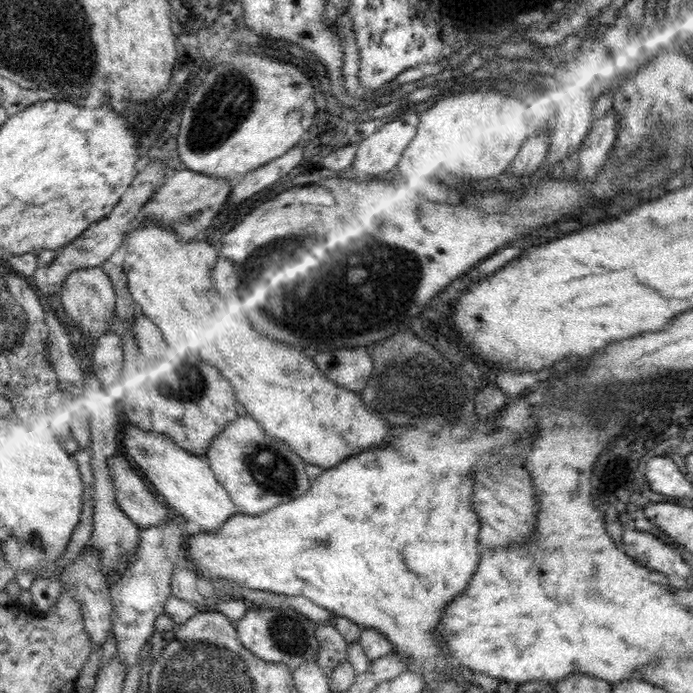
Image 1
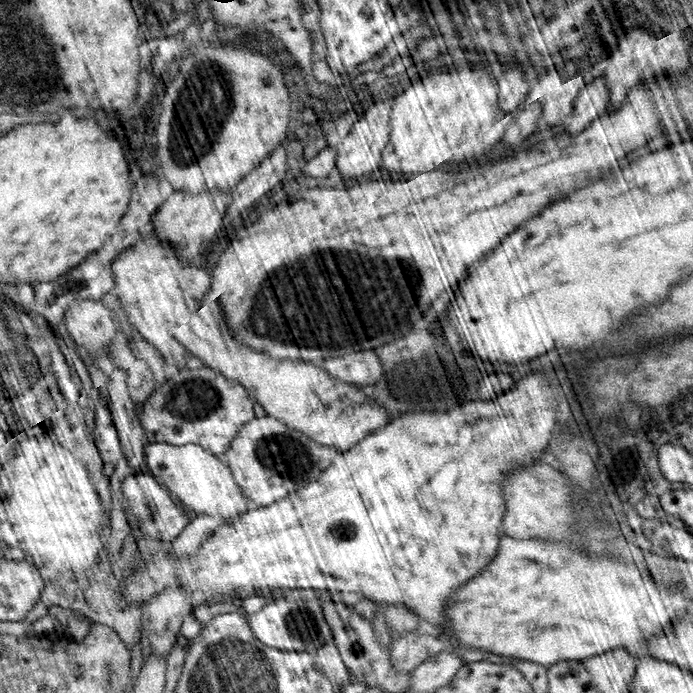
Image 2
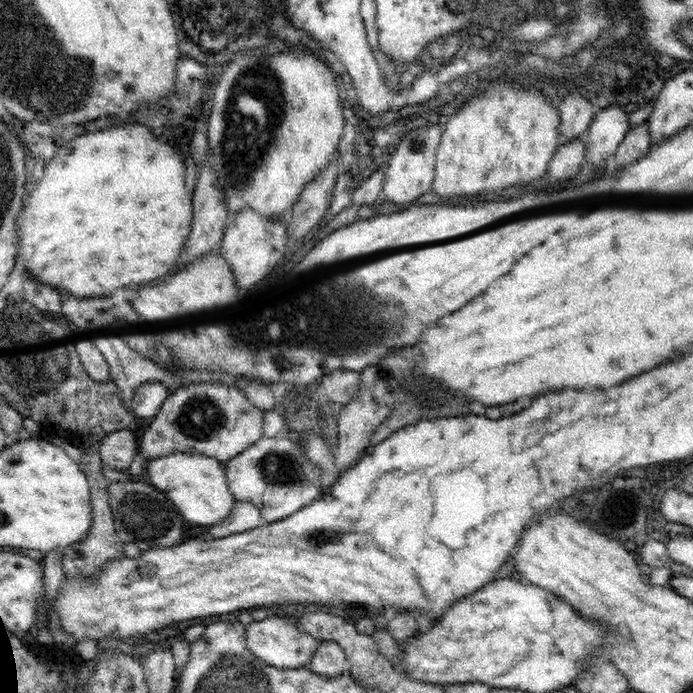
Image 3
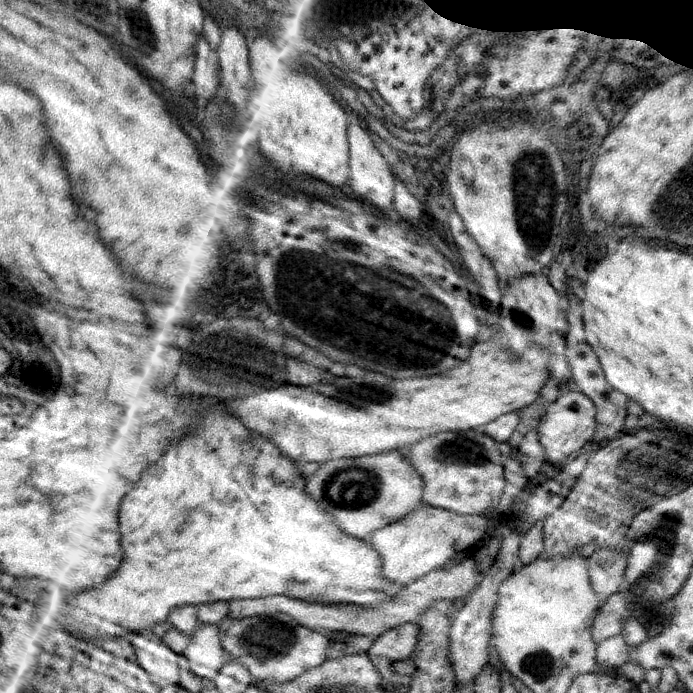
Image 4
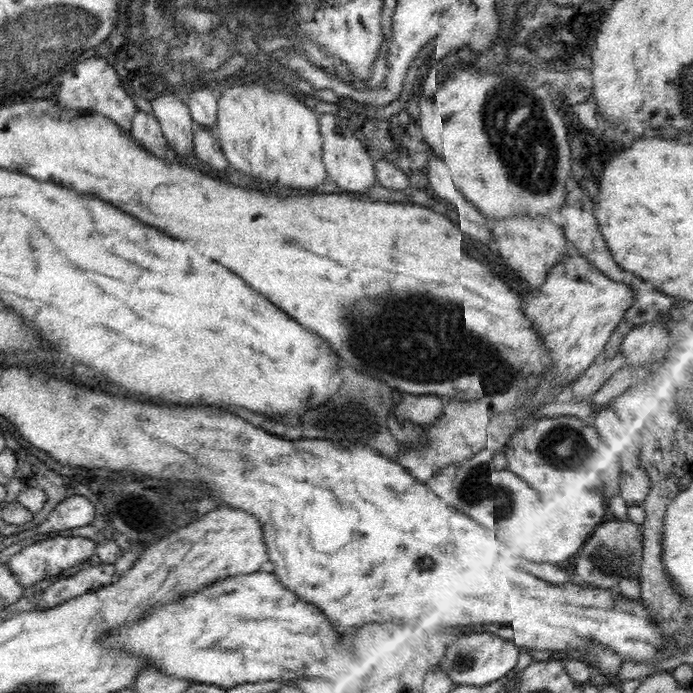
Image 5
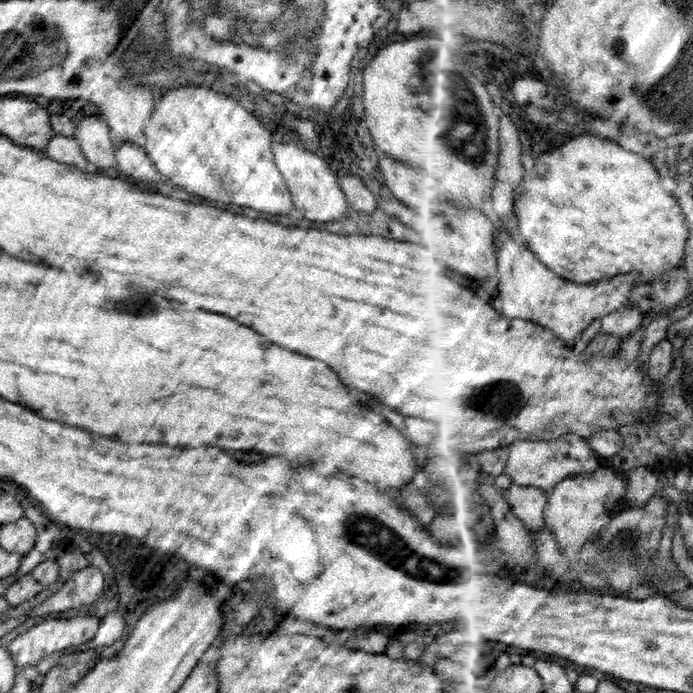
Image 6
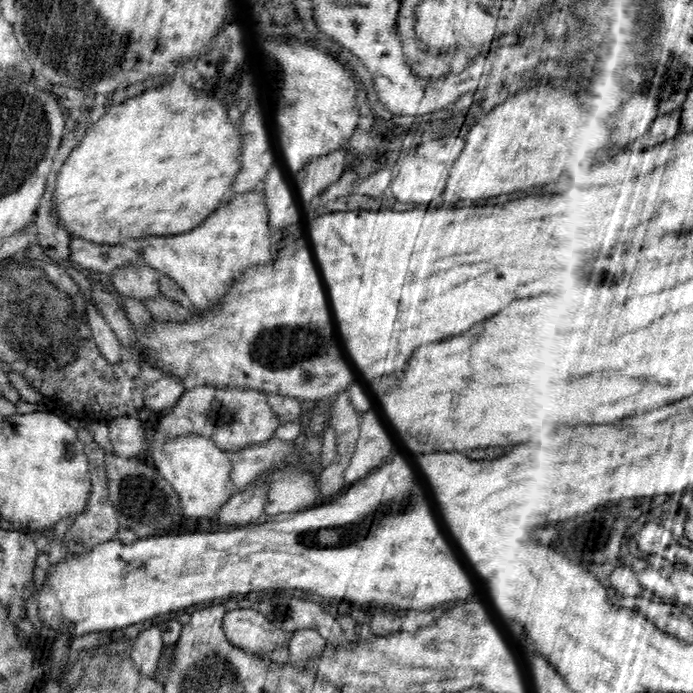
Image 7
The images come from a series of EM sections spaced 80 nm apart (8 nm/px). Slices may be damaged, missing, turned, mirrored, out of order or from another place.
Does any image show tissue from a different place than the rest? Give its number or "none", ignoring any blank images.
none

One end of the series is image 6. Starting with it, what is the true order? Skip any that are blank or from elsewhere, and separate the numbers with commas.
6, 7, 3, 5, 2, 1, 4

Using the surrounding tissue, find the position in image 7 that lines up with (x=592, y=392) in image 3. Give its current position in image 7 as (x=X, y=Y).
(x=579, y=424)

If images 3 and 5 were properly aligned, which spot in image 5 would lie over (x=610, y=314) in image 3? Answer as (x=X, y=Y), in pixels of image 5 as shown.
(x=151, y=336)

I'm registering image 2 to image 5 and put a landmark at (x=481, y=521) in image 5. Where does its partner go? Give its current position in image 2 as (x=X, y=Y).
(x=284, y=491)

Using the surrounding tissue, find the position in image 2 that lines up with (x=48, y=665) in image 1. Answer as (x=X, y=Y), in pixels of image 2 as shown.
(x=87, y=688)

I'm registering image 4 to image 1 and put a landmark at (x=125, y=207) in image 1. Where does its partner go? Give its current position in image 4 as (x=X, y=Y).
(x=573, y=325)

